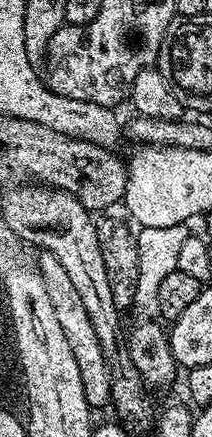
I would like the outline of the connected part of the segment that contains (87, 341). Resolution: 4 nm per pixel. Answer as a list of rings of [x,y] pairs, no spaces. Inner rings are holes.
[[[45,252],[37,255],[40,276],[44,276],[44,288],[48,291],[48,300],[56,312],[56,321],[68,339],[72,348],[72,356],[76,356],[76,364],[80,367],[80,380],[84,384],[84,396],[91,408],[107,405],[110,402],[110,370],[106,366],[106,357],[100,348],[100,340],[96,340],[96,331],[92,328],[92,320],[88,320],[88,312],[80,301],[80,292],[68,277],[68,271],[60,265],[56,256]]]

